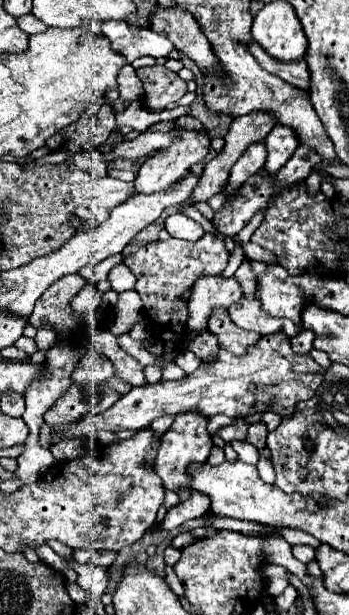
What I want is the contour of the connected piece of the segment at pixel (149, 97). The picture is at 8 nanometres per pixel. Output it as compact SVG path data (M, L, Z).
M165 65L141 67L137 69L137 77L143 83L143 105L149 111L167 109L187 93L187 83Z

